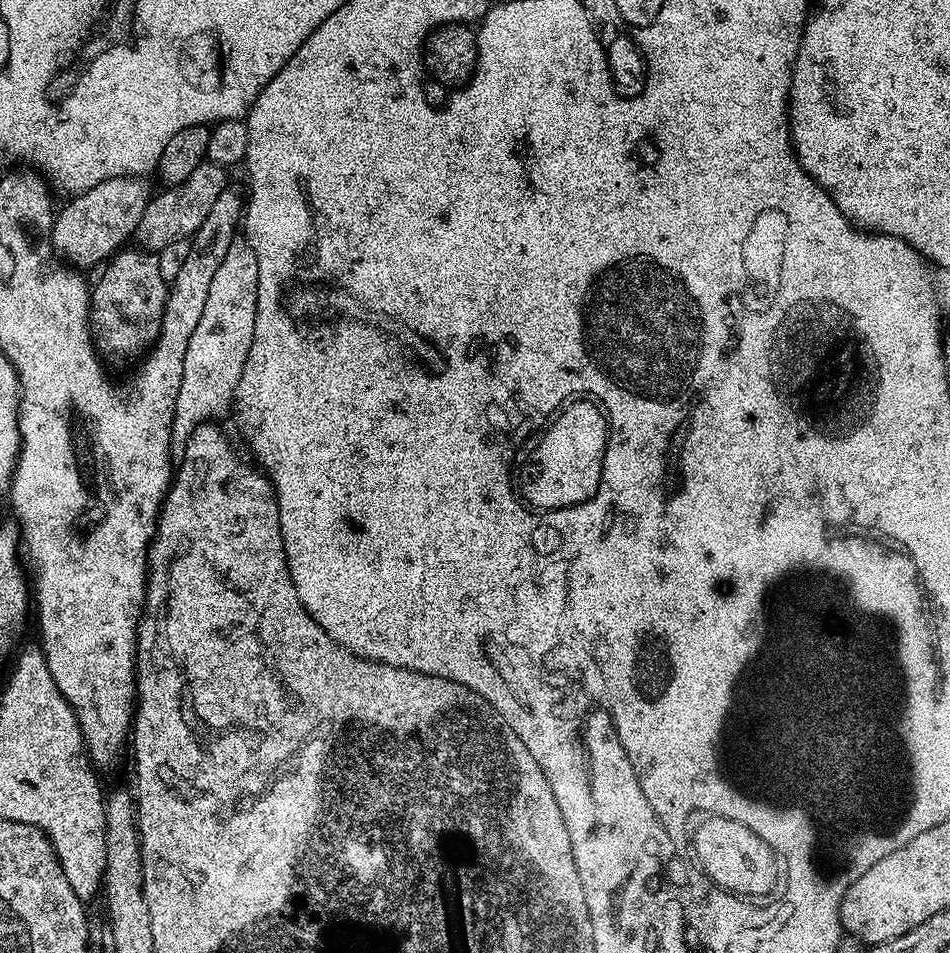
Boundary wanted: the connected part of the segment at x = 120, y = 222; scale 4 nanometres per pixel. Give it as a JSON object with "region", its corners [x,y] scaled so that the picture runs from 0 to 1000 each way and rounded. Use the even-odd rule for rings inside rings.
{"region":[[[125,185],[124,187],[116,187],[112,191],[107,191],[103,195],[99,195],[95,199],[91,199],[89,201],[85,201],[83,204],[77,205],[75,207],[76,210],[72,215],[68,216],[67,219],[60,221],[58,224],[57,230],[55,232],[55,242],[53,244],[53,255],[55,258],[55,263],[58,265],[60,270],[64,269],[64,274],[71,275],[75,280],[81,283],[89,283],[88,281],[97,281],[102,277],[102,279],[108,278],[111,274],[115,271],[122,268],[123,264],[127,263],[136,255],[134,252],[137,252],[137,249],[142,244],[143,238],[145,237],[145,233],[149,229],[149,220],[154,220],[154,216],[156,215],[156,211],[160,209],[162,201],[161,198],[156,198],[155,188],[148,187],[146,185]]]}

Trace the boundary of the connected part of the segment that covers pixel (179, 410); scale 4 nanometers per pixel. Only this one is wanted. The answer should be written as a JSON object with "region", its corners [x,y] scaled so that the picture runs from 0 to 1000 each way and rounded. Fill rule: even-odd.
{"region":[[[253,254],[238,262],[238,271],[234,271],[225,296],[221,296],[217,322],[213,324],[213,338],[208,338],[204,350],[200,350],[200,363],[196,363],[192,405],[187,409],[181,440],[182,463],[197,463],[212,445],[226,442],[226,437],[245,427],[248,406],[267,355],[271,300],[272,271],[262,256]]]}

